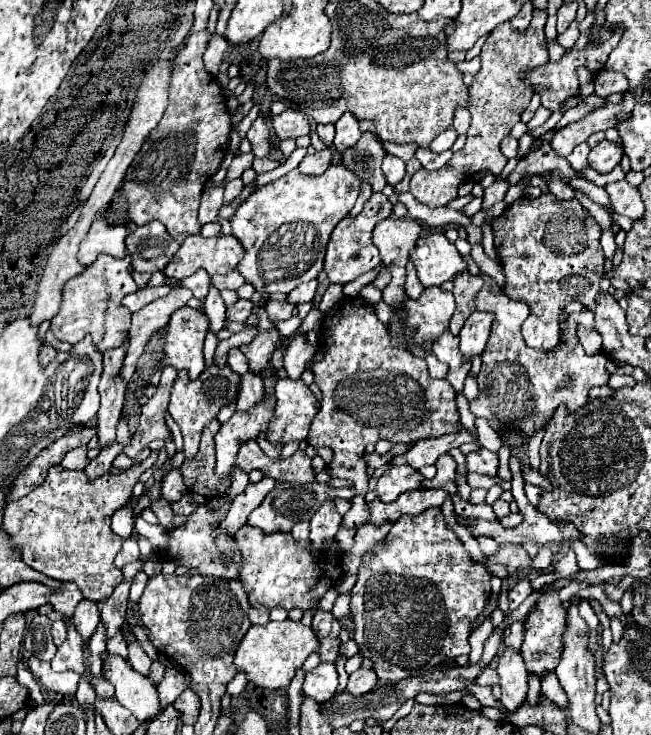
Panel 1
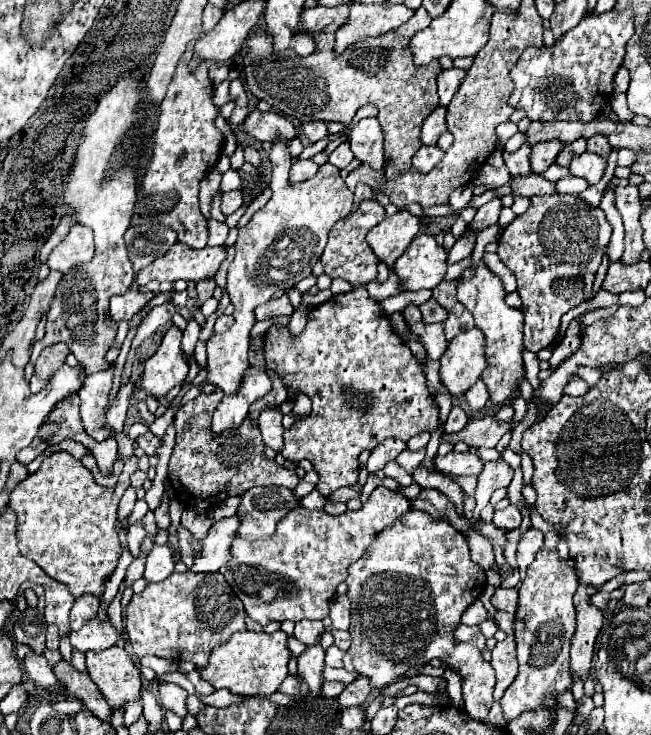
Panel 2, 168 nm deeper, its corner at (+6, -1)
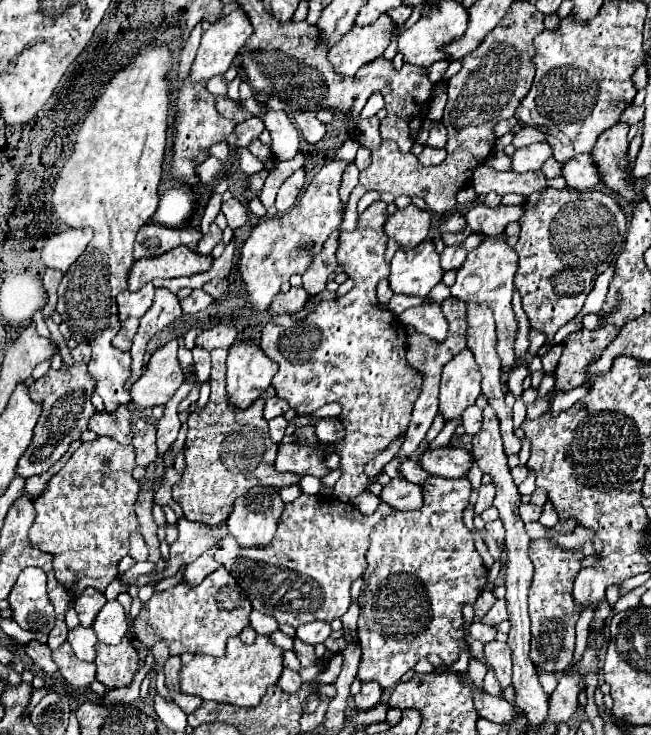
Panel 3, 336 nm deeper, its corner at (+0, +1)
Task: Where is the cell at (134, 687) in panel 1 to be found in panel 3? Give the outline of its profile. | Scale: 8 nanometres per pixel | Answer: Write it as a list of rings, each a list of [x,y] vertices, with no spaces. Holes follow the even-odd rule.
[[[124,636],[120,644],[96,644],[96,680],[106,688],[128,686],[138,670],[138,652],[132,638]]]

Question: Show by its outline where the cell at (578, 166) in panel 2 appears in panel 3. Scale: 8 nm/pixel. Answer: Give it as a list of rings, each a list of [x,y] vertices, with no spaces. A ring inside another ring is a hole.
[[[580,154],[562,164],[562,176],[572,190],[590,190],[600,182],[596,164],[590,154]]]

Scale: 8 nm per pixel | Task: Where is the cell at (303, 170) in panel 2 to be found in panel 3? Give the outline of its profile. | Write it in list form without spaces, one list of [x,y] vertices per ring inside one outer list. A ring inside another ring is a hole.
[[[300,168],[296,170],[278,190],[278,196],[276,196],[276,208],[280,214],[288,212],[290,208],[294,208],[296,204],[296,198],[300,196],[302,188],[304,188],[304,182],[306,182],[306,170]]]

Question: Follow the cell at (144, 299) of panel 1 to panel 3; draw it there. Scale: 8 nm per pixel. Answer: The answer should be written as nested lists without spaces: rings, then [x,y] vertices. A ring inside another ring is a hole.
[[[144,284],[138,292],[128,292],[124,290],[118,296],[118,310],[120,310],[120,320],[124,322],[130,316],[142,318],[144,312],[148,312],[148,308],[154,302],[154,286],[152,284]]]

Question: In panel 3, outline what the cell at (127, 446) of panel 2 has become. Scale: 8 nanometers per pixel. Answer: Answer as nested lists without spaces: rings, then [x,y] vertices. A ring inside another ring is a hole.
[[[126,406],[116,410],[116,414],[94,414],[88,424],[88,430],[96,432],[98,436],[114,438],[120,444],[134,446],[136,450],[136,464],[148,466],[156,458],[156,428],[148,422],[136,418]]]

